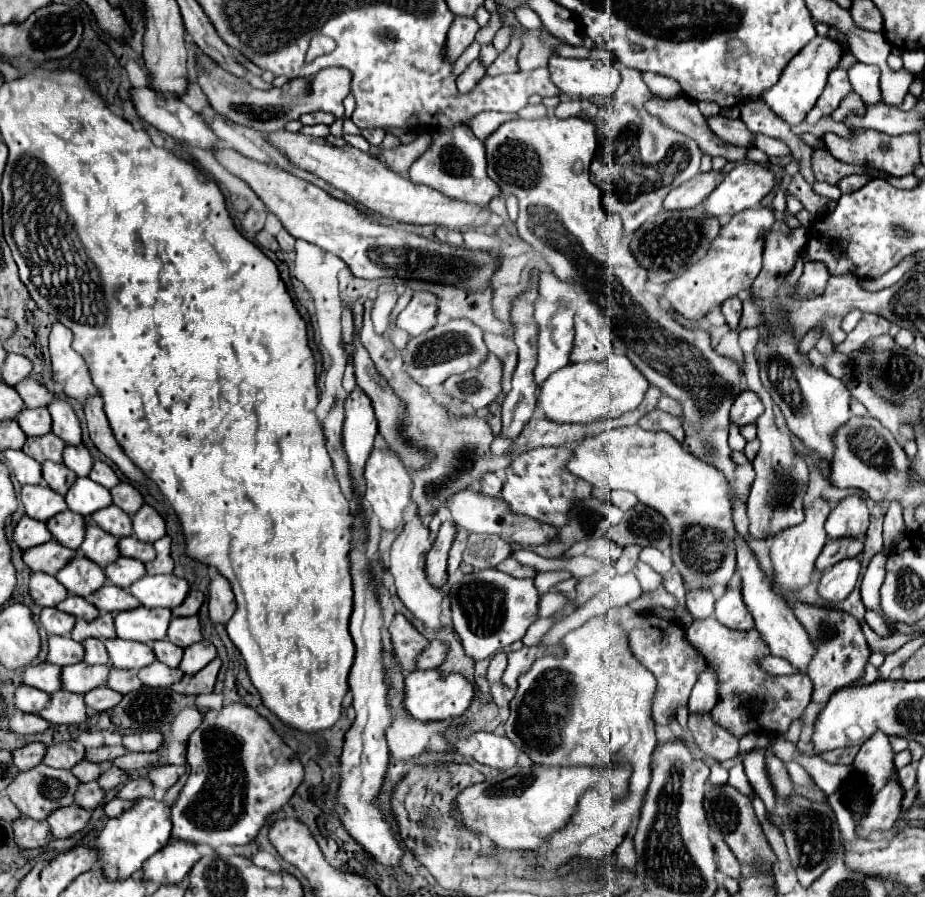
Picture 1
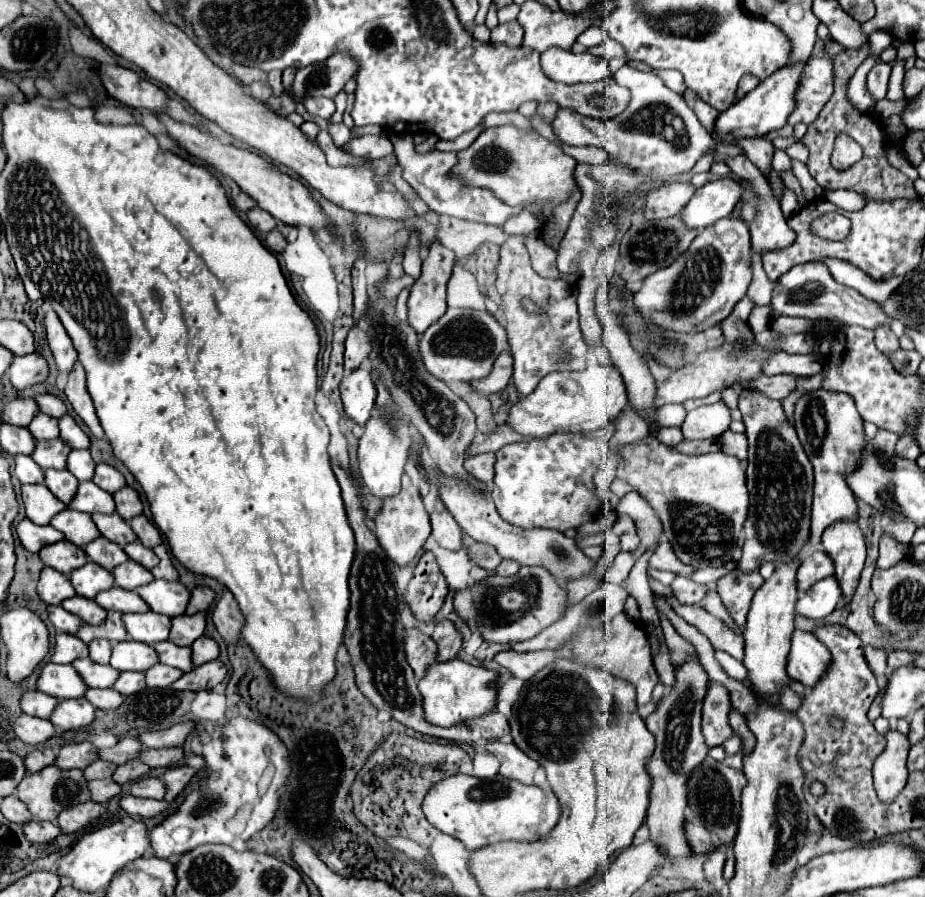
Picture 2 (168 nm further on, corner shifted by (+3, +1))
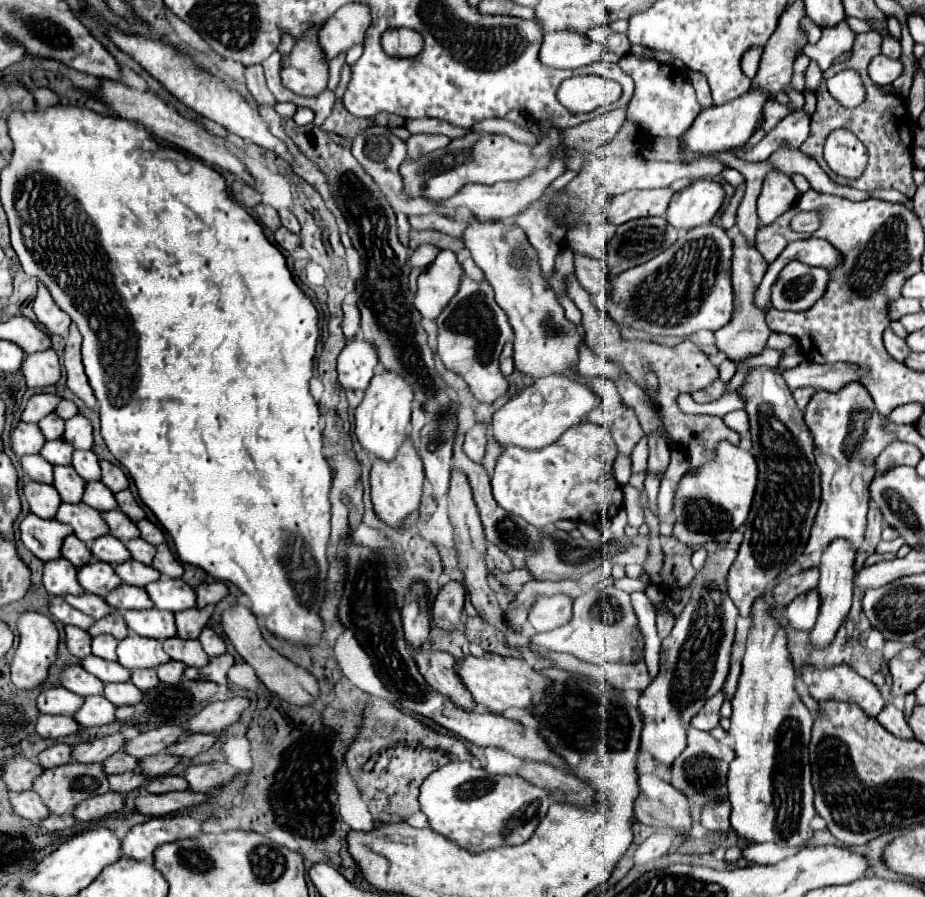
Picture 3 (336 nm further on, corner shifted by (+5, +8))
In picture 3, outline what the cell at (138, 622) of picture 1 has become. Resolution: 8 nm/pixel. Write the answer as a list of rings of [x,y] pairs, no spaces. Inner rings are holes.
[[[158,608],[130,610],[130,612],[124,612],[124,618],[130,632],[138,636],[168,640],[178,634],[176,624],[174,624],[174,614],[166,610],[158,610]]]

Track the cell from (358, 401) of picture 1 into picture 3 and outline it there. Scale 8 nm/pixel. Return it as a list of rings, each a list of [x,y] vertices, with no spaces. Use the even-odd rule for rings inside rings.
[[[354,336],[346,342],[338,356],[338,380],[344,388],[364,392],[370,378],[374,376],[376,364],[378,354],[374,344],[366,342],[362,336]]]

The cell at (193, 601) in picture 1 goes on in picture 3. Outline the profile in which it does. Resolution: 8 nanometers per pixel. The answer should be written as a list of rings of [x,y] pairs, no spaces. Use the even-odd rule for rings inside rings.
[[[212,582],[212,584],[200,584],[196,588],[198,594],[198,608],[204,608],[208,604],[218,604],[222,598],[228,596],[228,586],[224,582]]]

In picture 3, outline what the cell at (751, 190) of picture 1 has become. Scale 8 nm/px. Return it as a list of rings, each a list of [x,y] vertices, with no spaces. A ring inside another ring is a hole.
[[[694,180],[688,188],[676,192],[666,210],[666,220],[676,230],[692,230],[708,224],[724,202],[724,190],[714,180]]]

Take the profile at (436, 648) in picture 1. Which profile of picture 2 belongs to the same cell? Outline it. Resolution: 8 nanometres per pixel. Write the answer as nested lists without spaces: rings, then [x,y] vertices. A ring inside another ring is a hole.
[[[442,621],[434,627],[432,639],[438,645],[438,653],[436,653],[436,661],[450,661],[456,657],[460,645],[462,645],[462,637],[456,631],[452,621]]]

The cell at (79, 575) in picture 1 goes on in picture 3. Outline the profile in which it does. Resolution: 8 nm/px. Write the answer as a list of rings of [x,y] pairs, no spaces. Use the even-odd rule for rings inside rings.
[[[92,560],[90,564],[82,566],[78,570],[78,580],[82,584],[82,588],[90,594],[96,596],[106,596],[110,590],[114,590],[118,584],[122,584],[120,576],[114,572],[114,568],[106,562],[100,560]]]

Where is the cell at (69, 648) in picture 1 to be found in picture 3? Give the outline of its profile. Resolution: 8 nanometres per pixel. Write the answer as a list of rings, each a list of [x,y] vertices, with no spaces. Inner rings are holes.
[[[66,626],[66,646],[70,650],[70,654],[78,656],[78,658],[86,658],[92,654],[90,650],[92,644],[92,636],[86,630],[74,628],[74,626]]]

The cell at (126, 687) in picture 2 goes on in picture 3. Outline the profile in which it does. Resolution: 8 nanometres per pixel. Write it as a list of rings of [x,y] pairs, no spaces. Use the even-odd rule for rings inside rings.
[[[148,668],[148,670],[134,670],[132,672],[132,684],[136,684],[140,690],[152,690],[154,686],[160,684],[158,676],[156,676],[156,670],[154,668]]]

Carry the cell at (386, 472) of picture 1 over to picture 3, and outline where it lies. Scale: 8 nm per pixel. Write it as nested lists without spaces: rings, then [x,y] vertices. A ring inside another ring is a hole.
[[[384,370],[370,380],[370,386],[366,388],[364,398],[354,414],[356,436],[370,456],[376,456],[382,460],[394,458],[398,446],[402,444],[402,438],[410,428],[412,402],[414,402],[414,392],[410,390],[410,384],[400,374]]]

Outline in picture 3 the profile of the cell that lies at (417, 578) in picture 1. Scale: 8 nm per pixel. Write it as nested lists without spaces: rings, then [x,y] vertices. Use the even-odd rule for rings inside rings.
[[[410,434],[404,438],[402,446],[398,448],[398,454],[392,462],[372,458],[372,470],[370,470],[370,484],[372,484],[372,504],[376,514],[380,516],[382,522],[388,526],[400,528],[402,520],[416,512],[420,506],[420,496],[422,496],[422,482],[424,482],[424,470],[422,470],[422,460],[412,444]]]

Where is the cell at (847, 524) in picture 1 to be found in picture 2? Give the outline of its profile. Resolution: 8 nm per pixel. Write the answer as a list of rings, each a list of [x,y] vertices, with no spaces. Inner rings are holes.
[[[842,519],[830,525],[822,535],[822,547],[836,565],[834,575],[842,585],[844,601],[848,601],[856,591],[866,561],[866,541],[858,521]]]

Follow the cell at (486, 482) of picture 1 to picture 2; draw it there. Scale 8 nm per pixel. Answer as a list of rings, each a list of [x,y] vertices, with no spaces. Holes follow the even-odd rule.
[[[482,453],[476,457],[468,457],[464,461],[464,469],[468,471],[470,477],[490,487],[494,479],[494,453]]]

